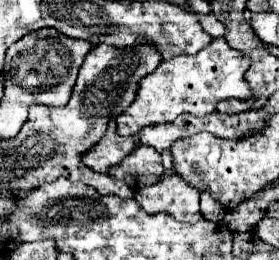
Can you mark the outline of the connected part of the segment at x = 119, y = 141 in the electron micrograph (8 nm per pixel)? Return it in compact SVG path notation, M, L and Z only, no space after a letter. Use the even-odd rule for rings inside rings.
M114 119L108 123L108 131L106 135L90 149L82 155L82 163L86 163L90 169L98 171L98 173L108 173L110 167L118 165L126 155L130 155L130 151L138 145L138 141L134 139L134 135L130 137L122 137L116 131L116 123Z

